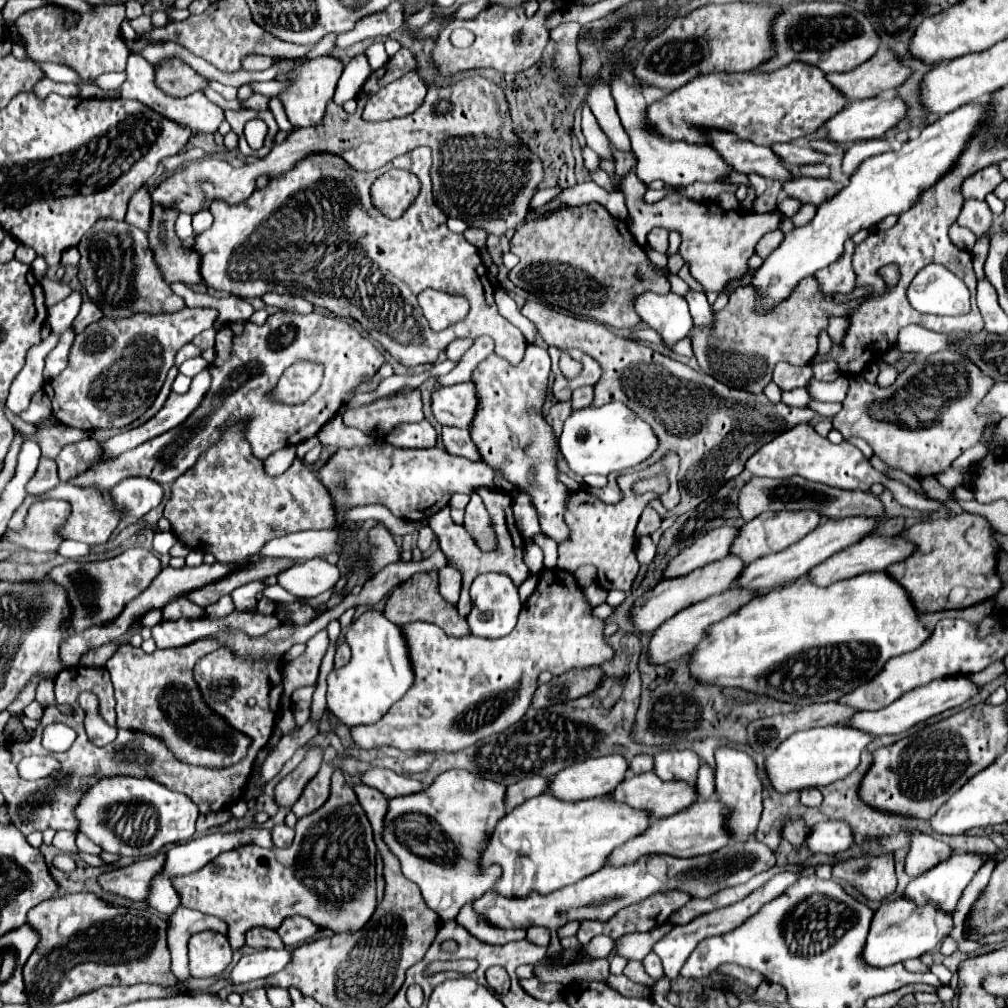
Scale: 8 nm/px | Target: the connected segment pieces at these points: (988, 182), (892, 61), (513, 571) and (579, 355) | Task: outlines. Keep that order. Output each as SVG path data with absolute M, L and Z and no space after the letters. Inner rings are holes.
M990 165L970 177L964 179L962 183L962 195L964 199L978 199L984 201L984 197L988 193L992 193L996 189L996 185L1002 181L1004 177L998 171L998 165Z
M880 47L878 53L852 71L828 73L826 79L850 101L876 97L886 89L896 89L906 81L910 69L896 61L896 55L888 47Z
M480 489L480 493L486 493L486 507L488 507L488 513L490 513L490 523L494 527L494 535L496 535L496 549L494 551L482 551L474 537L470 537L470 533L466 533L466 527L464 525L458 525L452 521L450 517L450 507L444 507L442 511L438 511L434 517L428 519L428 525L432 527L432 531L436 533L438 537L438 543L440 543L440 549L444 551L444 555L448 557L450 565L458 567L462 571L462 593L460 593L460 601L458 601L458 613L462 617L466 617L472 609L472 603L470 603L470 595L468 595L468 589L474 581L474 577L482 575L482 573L488 573L488 571L494 571L494 573L504 573L508 575L516 587L520 587L528 577L530 577L530 571L528 567L524 565L522 561L522 537L514 525L514 517L512 517L512 501L506 493L500 493L500 491L492 491L492 489Z
M572 349L570 355L572 355L572 359L576 359L576 361L582 363L580 387L584 387L584 385L594 385L594 383L600 379L600 365L598 365L594 359L590 359L586 353L578 351L578 349Z

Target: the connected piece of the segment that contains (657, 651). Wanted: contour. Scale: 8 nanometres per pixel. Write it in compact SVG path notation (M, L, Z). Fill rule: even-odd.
M730 587L726 589L724 593L718 593L718 595L712 595L708 599L704 599L702 603L694 603L686 609L682 609L680 613L676 613L674 617L670 617L668 621L664 621L650 637L650 643L648 643L648 657L650 657L650 663L652 665L664 665L666 661L678 661L682 655L688 655L692 653L694 645L702 639L704 631L708 625L728 617L730 613L734 613L736 609L740 609L744 603L748 603L752 597L756 595L764 595L768 591L760 591L760 593L754 593L750 589L740 589L740 587Z

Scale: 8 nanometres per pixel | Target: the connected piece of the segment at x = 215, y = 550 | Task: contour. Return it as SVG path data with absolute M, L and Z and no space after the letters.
M232 425L222 433L222 437L210 445L202 457L172 485L170 499L164 507L164 517L172 525L172 533L188 549L200 553L212 553L218 561L246 561L246 557L256 555L262 545L272 537L282 537L286 533L306 531L306 529L334 529L336 519L332 511L332 499L318 479L318 473L310 469L304 459L296 457L294 463L278 477L270 477L264 471L264 461L254 457L250 443L244 437L244 425Z

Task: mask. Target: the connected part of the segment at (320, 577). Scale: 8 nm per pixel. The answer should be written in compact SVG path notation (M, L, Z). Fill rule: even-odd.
M316 557L316 559L310 559L310 561L306 561L306 563L296 563L296 565L292 565L290 569L282 571L282 573L278 575L278 585L284 587L286 591L290 591L290 593L296 595L296 597L316 597L316 595L324 593L326 589L334 587L334 585L338 583L338 579L340 579L338 567L336 567L336 565L330 565L326 559Z

